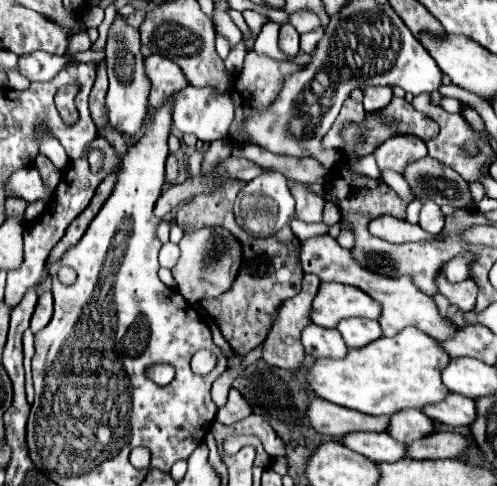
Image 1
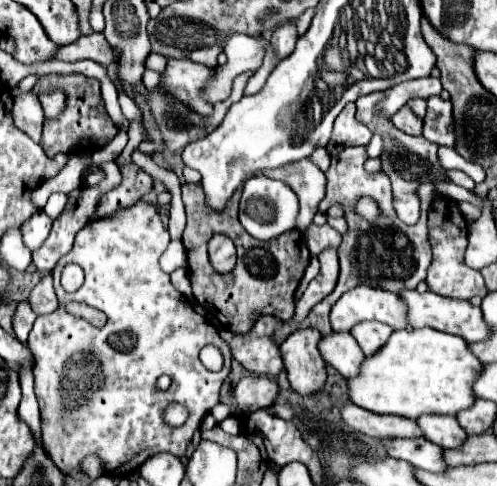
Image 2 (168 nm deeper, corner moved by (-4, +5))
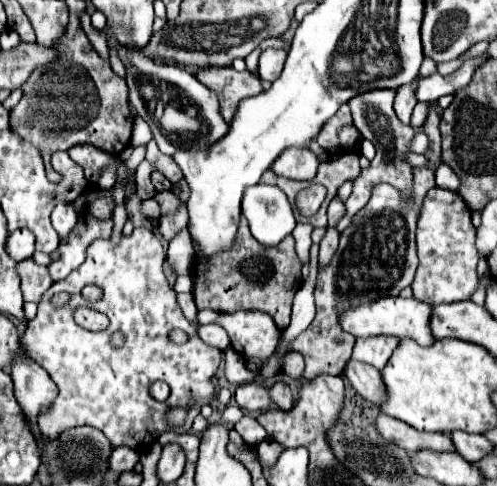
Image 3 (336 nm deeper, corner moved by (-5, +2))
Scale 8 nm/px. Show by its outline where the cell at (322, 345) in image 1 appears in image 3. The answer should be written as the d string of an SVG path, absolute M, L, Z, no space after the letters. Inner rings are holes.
M349 359L347 365L345 365L343 375L349 379L349 383L353 385L353 389L361 397L369 399L371 403L383 401L385 391L381 389L381 373L373 365L367 365L363 361Z

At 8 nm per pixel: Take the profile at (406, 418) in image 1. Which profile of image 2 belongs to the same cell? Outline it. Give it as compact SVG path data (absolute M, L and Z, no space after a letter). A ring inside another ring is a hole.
M430 414L430 416L420 416L416 422L424 432L424 436L442 448L450 450L460 448L468 438L468 434L462 430L462 426L456 422L454 416Z

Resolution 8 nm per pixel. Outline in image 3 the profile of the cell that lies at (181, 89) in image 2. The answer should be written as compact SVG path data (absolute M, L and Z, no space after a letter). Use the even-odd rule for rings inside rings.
M207 67L195 73L197 81L201 81L207 89L217 93L221 115L229 123L239 101L251 95L261 93L259 79L249 71L235 71L233 67Z

